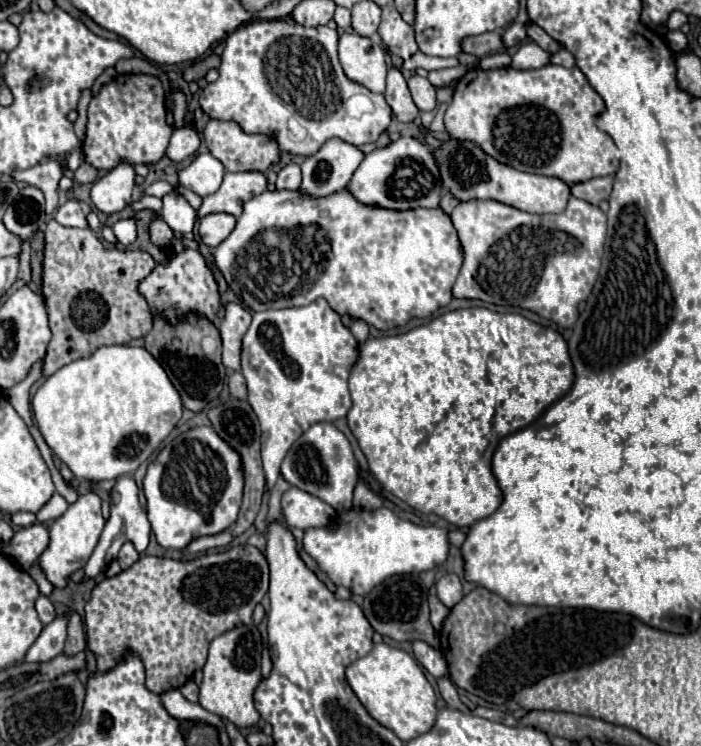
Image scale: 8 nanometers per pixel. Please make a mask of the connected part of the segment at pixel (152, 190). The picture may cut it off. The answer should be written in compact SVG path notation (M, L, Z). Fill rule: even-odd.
M159 180L159 182L149 184L149 186L145 188L145 194L147 194L147 196L155 196L155 198L163 198L163 196L165 196L165 194L169 194L171 190L173 190L173 184Z

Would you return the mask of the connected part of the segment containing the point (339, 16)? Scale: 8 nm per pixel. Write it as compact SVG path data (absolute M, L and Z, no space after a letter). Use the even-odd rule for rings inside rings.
M339 6L335 10L335 22L337 22L339 30L351 30L351 10Z

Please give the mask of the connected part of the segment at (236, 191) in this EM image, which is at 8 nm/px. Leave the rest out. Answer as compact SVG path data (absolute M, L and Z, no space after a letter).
M227 172L223 178L221 188L215 194L203 198L197 218L203 218L213 212L225 212L235 218L241 216L243 204L267 190L267 178L261 172Z

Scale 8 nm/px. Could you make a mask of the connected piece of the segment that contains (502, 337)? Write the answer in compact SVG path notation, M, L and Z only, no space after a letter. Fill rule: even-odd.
M479 306L459 308L459 310L445 312L437 318L433 318L429 324L417 326L409 332L403 332L397 336L367 338L359 346L359 358L349 374L349 392L353 398L353 406L347 414L347 424L353 432L353 436L357 438L359 448L363 450L363 454L367 458L371 474L375 476L375 480L379 480L379 484L389 494L401 498L417 512L423 512L423 514L431 512L431 514L445 518L453 526L469 528L477 520L483 520L489 514L493 514L503 500L497 480L491 472L491 458L493 458L493 452L495 452L499 440L505 434L521 430L521 428L529 426L533 420L537 420L549 404L553 404L555 400L559 400L563 394L569 392L571 384L573 384L573 364L571 364L571 358L567 352L567 344L559 332L555 332L553 328L541 328L539 324L527 320L521 314L499 314L499 312L491 312L487 308L479 308Z

